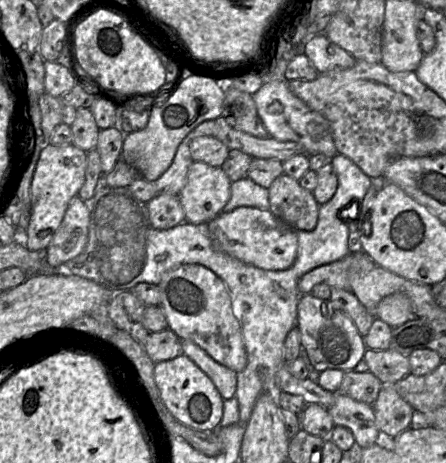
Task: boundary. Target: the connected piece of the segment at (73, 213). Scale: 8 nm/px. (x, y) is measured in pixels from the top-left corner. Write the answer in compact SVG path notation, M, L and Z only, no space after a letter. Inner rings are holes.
M75 196L70 201L60 226L45 249L48 265L55 269L63 269L65 262L82 253L88 242L88 228L88 202Z

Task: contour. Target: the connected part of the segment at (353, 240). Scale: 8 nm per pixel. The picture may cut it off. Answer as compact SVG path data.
M370 186L360 202L352 203L352 207L344 208L340 213L340 217L346 221L348 227L348 249L350 253L362 251L359 228L361 224L369 220L370 203L377 192L374 187Z

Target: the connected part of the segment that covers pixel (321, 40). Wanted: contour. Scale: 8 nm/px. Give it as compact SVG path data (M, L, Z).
M325 34L310 38L304 45L304 54L318 74L334 69L348 69L353 67L357 61L346 50L331 42Z

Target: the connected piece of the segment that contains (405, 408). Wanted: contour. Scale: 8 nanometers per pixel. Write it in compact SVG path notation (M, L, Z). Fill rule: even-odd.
M383 385L372 406L381 434L395 438L413 424L414 409L398 394L393 385Z

